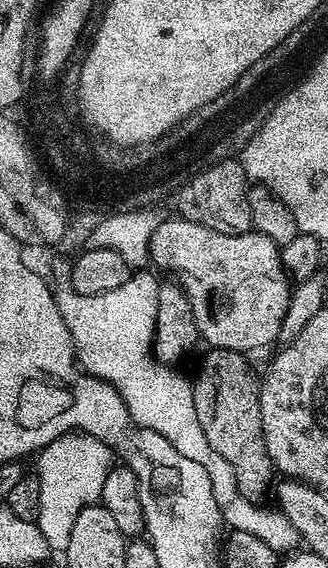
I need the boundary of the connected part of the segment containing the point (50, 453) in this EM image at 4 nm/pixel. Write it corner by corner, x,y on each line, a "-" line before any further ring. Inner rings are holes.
70,432
47,444
36,455
35,473
39,480
39,516
37,527
47,540
50,551
63,552
71,540
75,516
83,508
100,503
103,480
115,462
115,455
107,444
89,434

